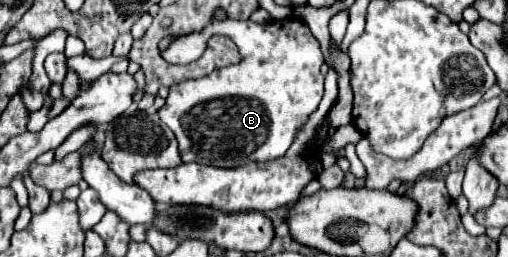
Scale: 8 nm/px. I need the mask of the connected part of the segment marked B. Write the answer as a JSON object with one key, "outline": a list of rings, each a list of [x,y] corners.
{"outline":[[[295,16],[269,20],[269,24],[225,20],[209,22],[203,30],[177,38],[161,54],[169,64],[195,62],[205,52],[211,34],[233,38],[241,52],[241,62],[169,88],[159,118],[175,132],[183,162],[235,168],[247,162],[271,162],[285,156],[297,132],[323,98],[323,54],[317,38]]]}

